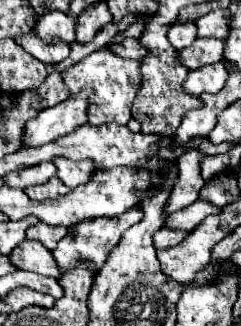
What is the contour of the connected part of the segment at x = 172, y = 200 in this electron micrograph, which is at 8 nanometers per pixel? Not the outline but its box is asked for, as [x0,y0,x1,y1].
[163,150,205,218]

